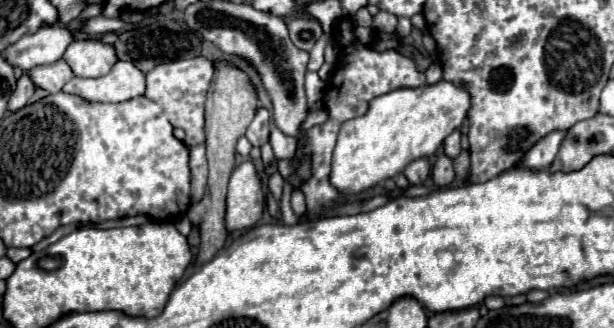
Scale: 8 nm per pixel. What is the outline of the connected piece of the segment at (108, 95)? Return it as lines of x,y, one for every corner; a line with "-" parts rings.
116,62
102,78
72,78
64,84
64,92
78,94
90,102
126,102
144,94
144,74
132,62

